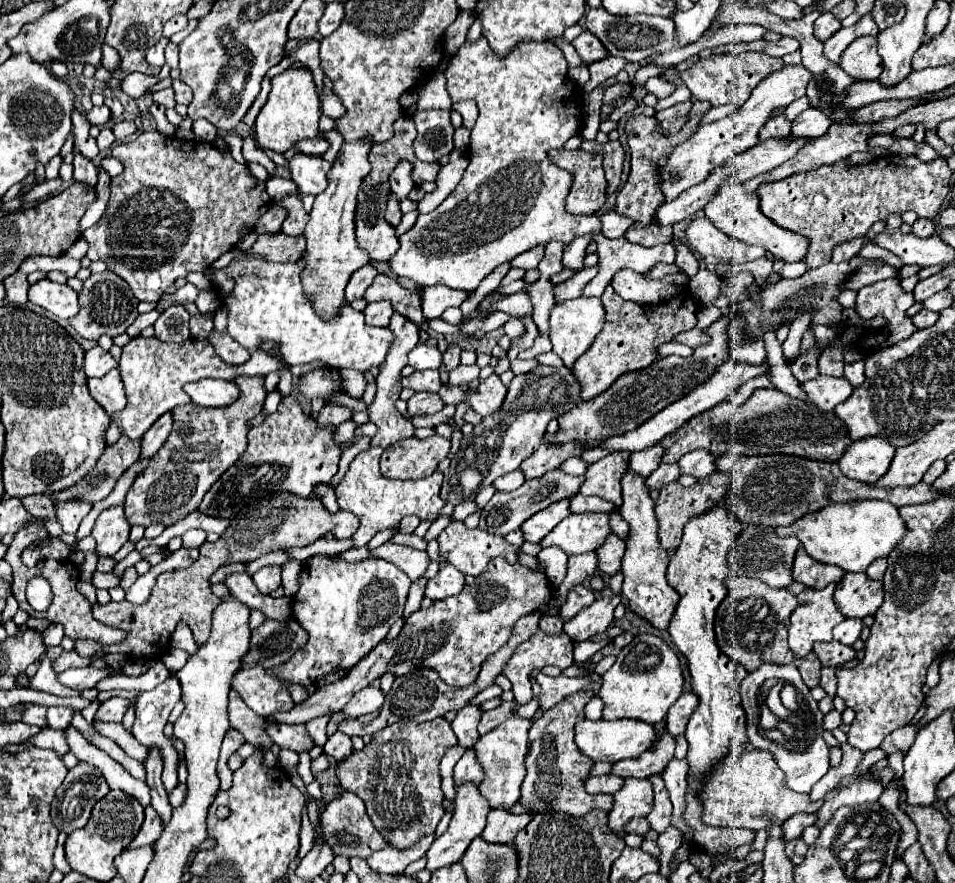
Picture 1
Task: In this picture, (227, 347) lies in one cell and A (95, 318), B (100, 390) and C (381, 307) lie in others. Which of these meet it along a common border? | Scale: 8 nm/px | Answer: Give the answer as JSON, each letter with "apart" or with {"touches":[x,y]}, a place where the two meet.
{"A":"apart","B":"apart","C":"apart"}

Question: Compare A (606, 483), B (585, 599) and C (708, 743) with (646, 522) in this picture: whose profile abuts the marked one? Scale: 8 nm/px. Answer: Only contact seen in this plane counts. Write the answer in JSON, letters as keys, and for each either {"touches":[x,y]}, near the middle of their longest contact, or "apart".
{"A":{"touches":[621,488]},"B":"apart","C":{"touches":[674,590]}}

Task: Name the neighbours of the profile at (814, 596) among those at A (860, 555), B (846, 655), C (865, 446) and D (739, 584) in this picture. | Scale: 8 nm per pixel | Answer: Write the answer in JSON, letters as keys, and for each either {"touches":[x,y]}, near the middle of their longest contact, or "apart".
{"A":"apart","B":{"touches":[820,641]},"C":"apart","D":{"touches":[787,633]}}

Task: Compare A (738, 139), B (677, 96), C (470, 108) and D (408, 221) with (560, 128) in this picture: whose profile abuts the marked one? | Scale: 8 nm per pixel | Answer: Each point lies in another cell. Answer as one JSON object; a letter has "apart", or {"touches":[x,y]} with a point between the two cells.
{"A":"apart","B":"apart","C":{"touches":[476,106]},"D":{"touches":[410,227]}}

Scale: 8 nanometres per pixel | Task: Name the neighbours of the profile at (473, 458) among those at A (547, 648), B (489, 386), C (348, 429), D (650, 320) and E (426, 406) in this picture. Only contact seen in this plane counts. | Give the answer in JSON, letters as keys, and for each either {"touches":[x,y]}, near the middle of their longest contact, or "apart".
{"A":"apart","B":{"touches":[500,407]},"C":"apart","D":{"touches":[579,383]},"E":"apart"}

